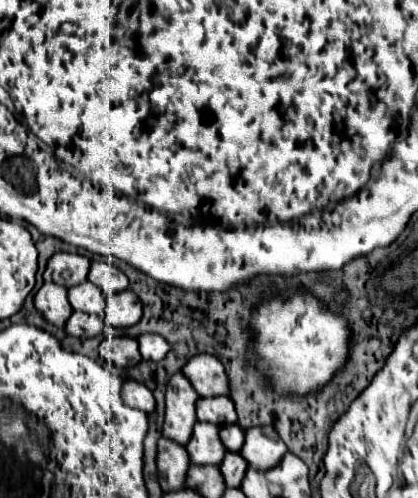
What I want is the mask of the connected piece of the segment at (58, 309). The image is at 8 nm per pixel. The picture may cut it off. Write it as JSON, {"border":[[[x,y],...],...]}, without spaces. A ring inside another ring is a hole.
{"border":[[[46,282],[34,296],[34,306],[36,310],[54,326],[64,326],[66,320],[70,318],[70,314],[74,312],[70,302],[68,302],[68,294],[66,288],[54,282]]]}

